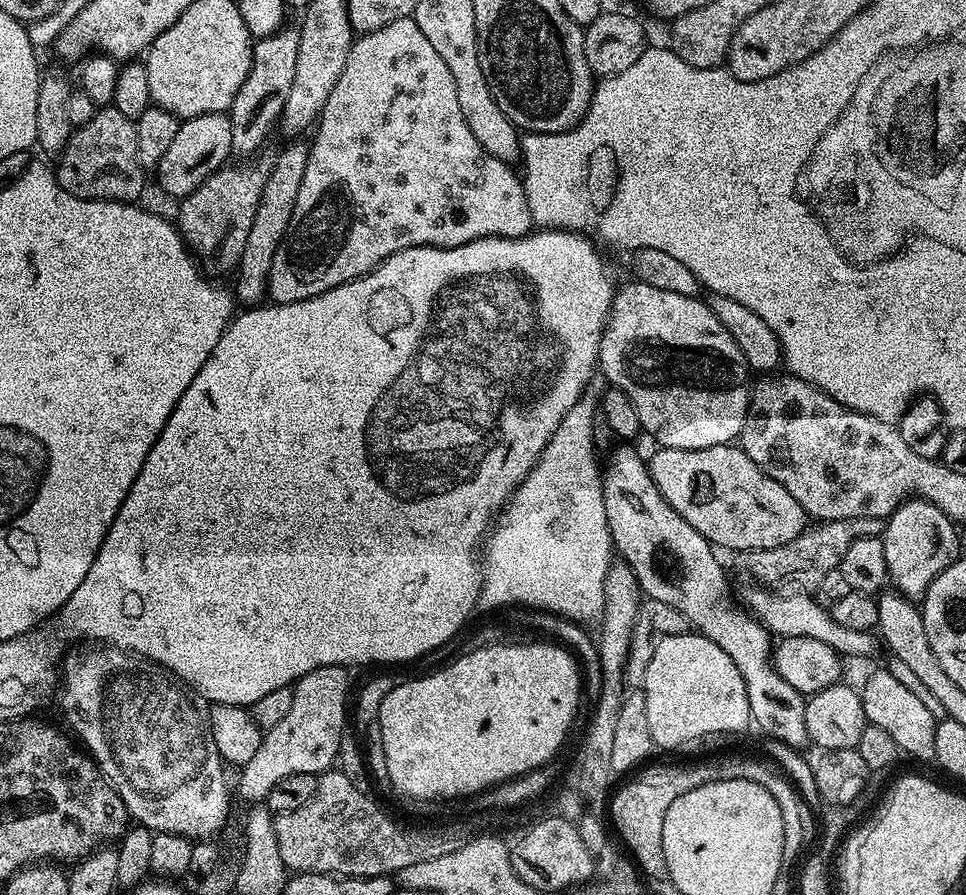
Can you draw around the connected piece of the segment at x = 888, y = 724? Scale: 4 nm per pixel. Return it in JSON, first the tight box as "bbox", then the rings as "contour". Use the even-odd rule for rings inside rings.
{"bbox":[859,666,937,761],"contour":[[[880,666],[877,672],[872,672],[864,680],[864,688],[859,689],[864,707],[865,721],[890,734],[894,742],[898,742],[901,753],[905,757],[913,756],[916,760],[935,761],[934,734],[937,720],[932,717],[930,710],[911,690],[906,690],[898,678],[888,673],[887,667]]]}

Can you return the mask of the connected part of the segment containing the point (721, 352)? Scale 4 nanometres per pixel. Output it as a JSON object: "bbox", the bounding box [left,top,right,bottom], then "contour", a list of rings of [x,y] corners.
{"bbox":[599,282,750,450],"contour":[[[639,282],[631,283],[626,285],[625,288],[617,287],[615,289],[610,319],[604,326],[604,337],[600,339],[599,371],[601,373],[604,371],[604,376],[608,379],[607,383],[611,387],[621,388],[626,394],[626,398],[630,398],[630,402],[634,402],[634,410],[638,410],[638,422],[641,429],[645,433],[649,432],[657,440],[655,443],[659,447],[702,450],[710,446],[722,446],[723,444],[733,443],[739,437],[744,425],[744,419],[748,413],[748,397],[750,395],[748,361],[744,359],[744,355],[738,350],[734,338],[726,330],[726,326],[722,326],[722,322],[718,322],[718,318],[714,318],[711,308],[708,307],[703,299],[694,296],[683,296],[670,290],[658,290],[658,286],[650,286]]]}

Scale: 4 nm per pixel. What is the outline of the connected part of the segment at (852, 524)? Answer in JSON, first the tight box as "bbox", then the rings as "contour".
{"bbox":[739,518,885,590],"contour":[[[846,518],[845,520],[826,520],[811,525],[794,542],[786,542],[782,546],[774,546],[770,550],[754,550],[739,553],[740,564],[753,576],[753,581],[776,590],[779,584],[796,584],[797,589],[812,590],[831,572],[835,573],[844,560],[846,550],[867,536],[884,535],[885,521],[878,518]]]}

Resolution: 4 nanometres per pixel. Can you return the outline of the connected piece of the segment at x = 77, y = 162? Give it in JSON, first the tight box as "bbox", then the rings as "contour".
{"bbox":[56,106,146,201],"contour":[[[111,106],[101,107],[81,128],[73,131],[58,157],[56,180],[70,194],[87,200],[139,201],[144,192],[146,169],[138,162],[136,125]]]}

